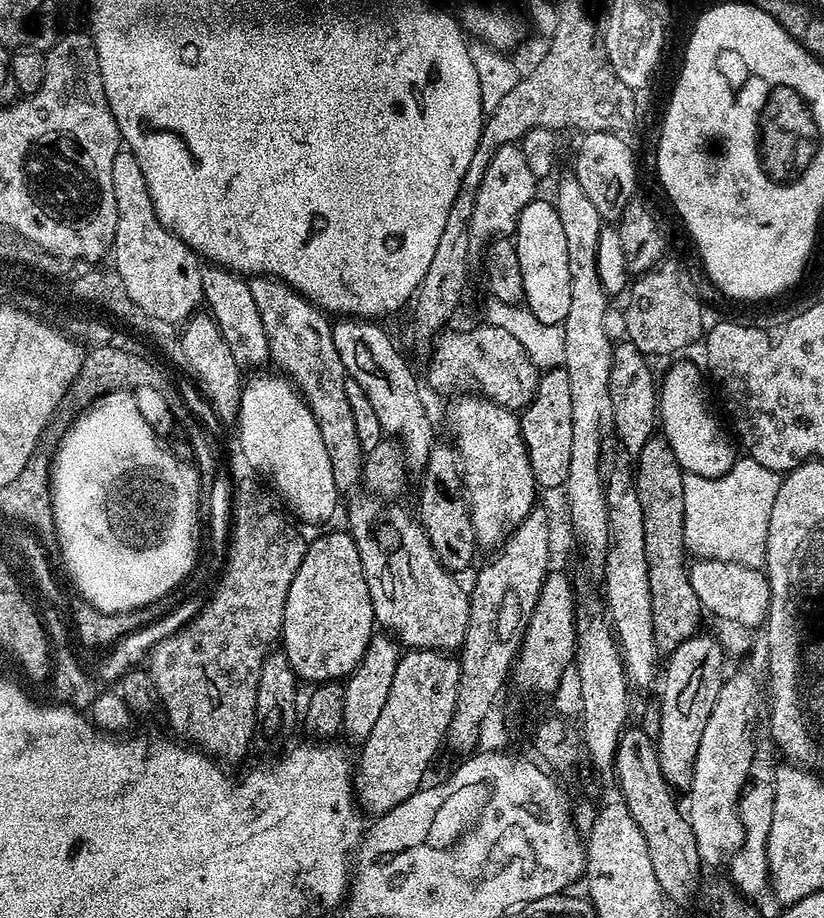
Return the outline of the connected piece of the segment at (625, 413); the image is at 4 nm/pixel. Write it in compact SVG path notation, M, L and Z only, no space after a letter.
M627 342L617 343L612 349L610 366L610 402L612 403L611 427L631 454L639 454L642 446L658 428L658 380L652 377L649 357L638 346Z

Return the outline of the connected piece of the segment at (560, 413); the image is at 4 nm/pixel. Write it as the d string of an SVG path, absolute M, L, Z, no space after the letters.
M564 367L549 368L541 375L534 398L520 416L520 433L537 485L563 489L570 474L570 449L574 446L574 418L570 414L570 378Z

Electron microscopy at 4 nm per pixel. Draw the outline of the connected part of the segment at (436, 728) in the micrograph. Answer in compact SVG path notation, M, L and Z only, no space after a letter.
M414 648L401 655L386 706L382 706L374 730L359 745L360 760L358 756L354 764L354 795L365 813L389 812L420 791L424 775L448 735L459 682L459 659L447 651Z

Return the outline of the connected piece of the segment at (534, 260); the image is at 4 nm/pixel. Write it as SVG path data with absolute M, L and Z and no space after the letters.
M534 199L528 203L526 210L522 210L516 223L514 243L518 250L518 263L522 266L523 303L538 318L538 322L563 325L566 313L570 311L570 265L566 255L566 234L562 231L558 210L551 199Z

